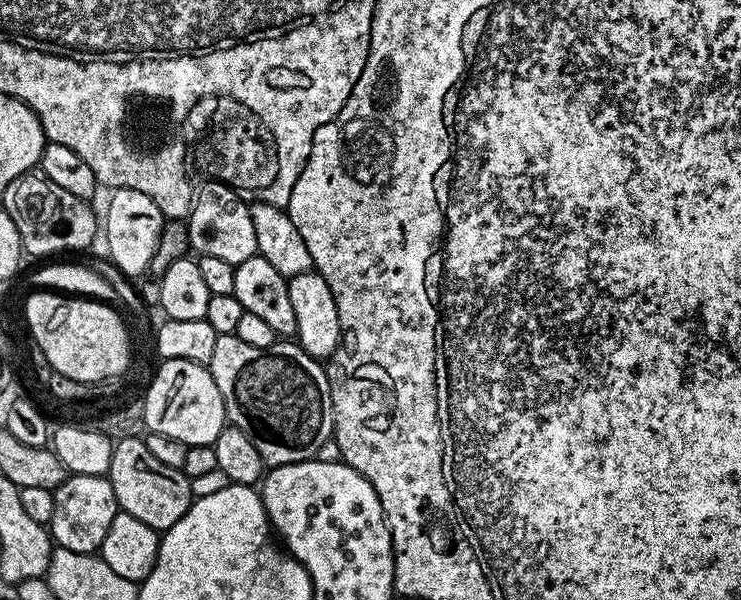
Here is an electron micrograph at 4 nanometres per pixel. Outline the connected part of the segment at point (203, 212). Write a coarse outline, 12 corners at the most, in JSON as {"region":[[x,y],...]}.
{"region":[[204,182],[186,217],[191,251],[233,266],[257,255],[250,207]]}

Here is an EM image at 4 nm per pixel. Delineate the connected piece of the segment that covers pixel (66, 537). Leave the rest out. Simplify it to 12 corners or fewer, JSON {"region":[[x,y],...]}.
{"region":[[107,476],[54,489],[52,539],[95,553],[118,511]]}

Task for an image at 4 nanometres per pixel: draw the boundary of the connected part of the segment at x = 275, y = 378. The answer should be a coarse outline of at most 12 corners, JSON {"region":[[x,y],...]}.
{"region":[[216,337],[227,423],[269,469],[333,439],[325,365]]}

